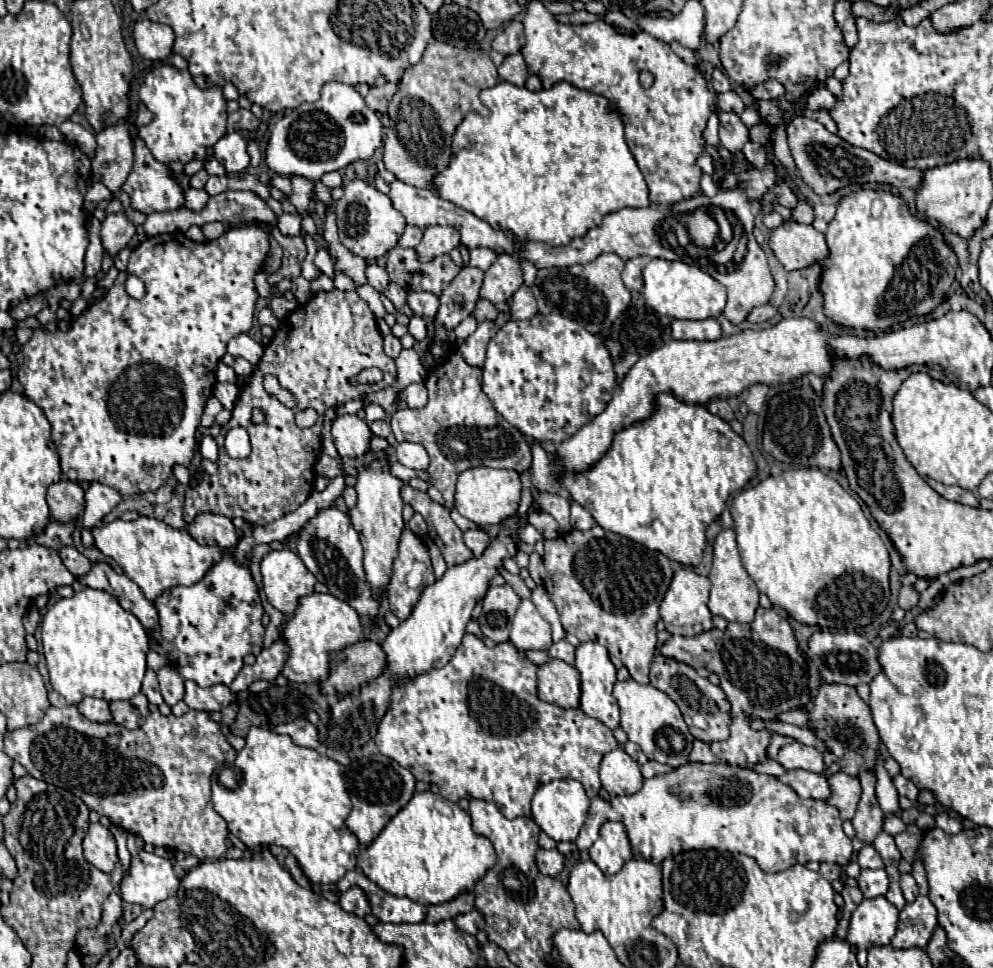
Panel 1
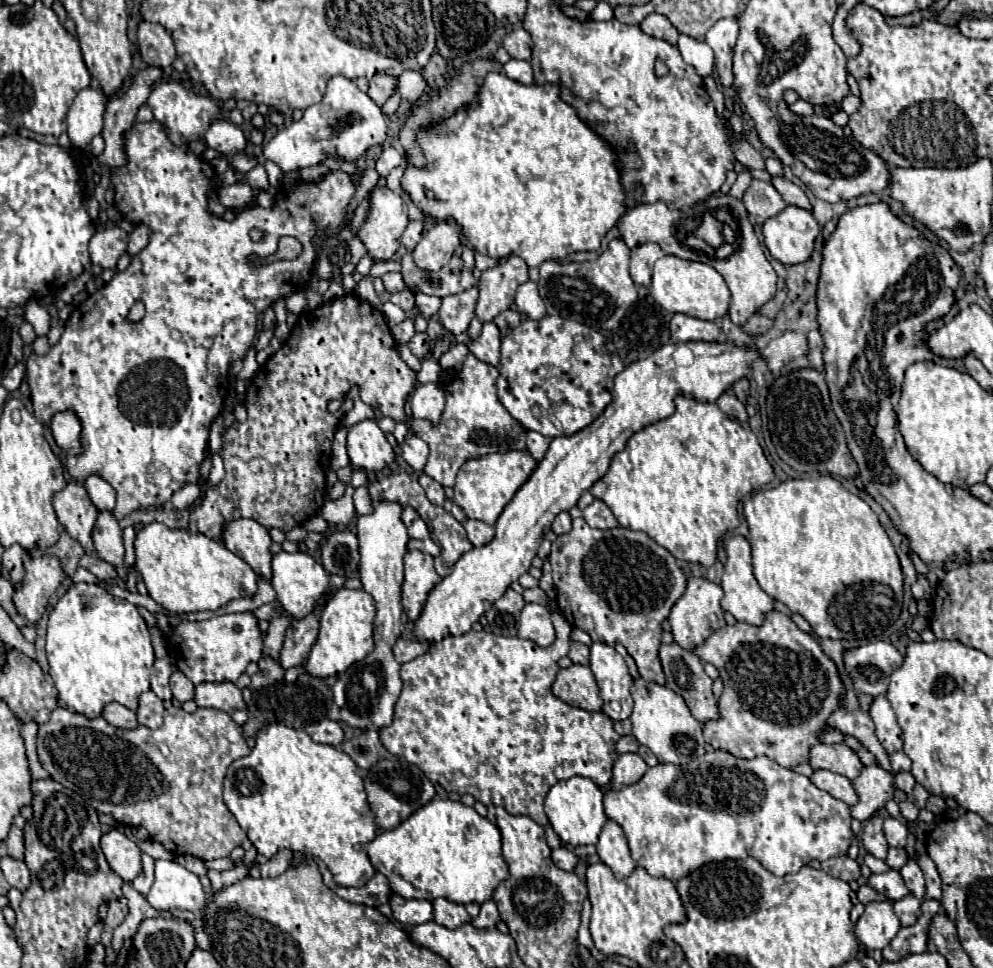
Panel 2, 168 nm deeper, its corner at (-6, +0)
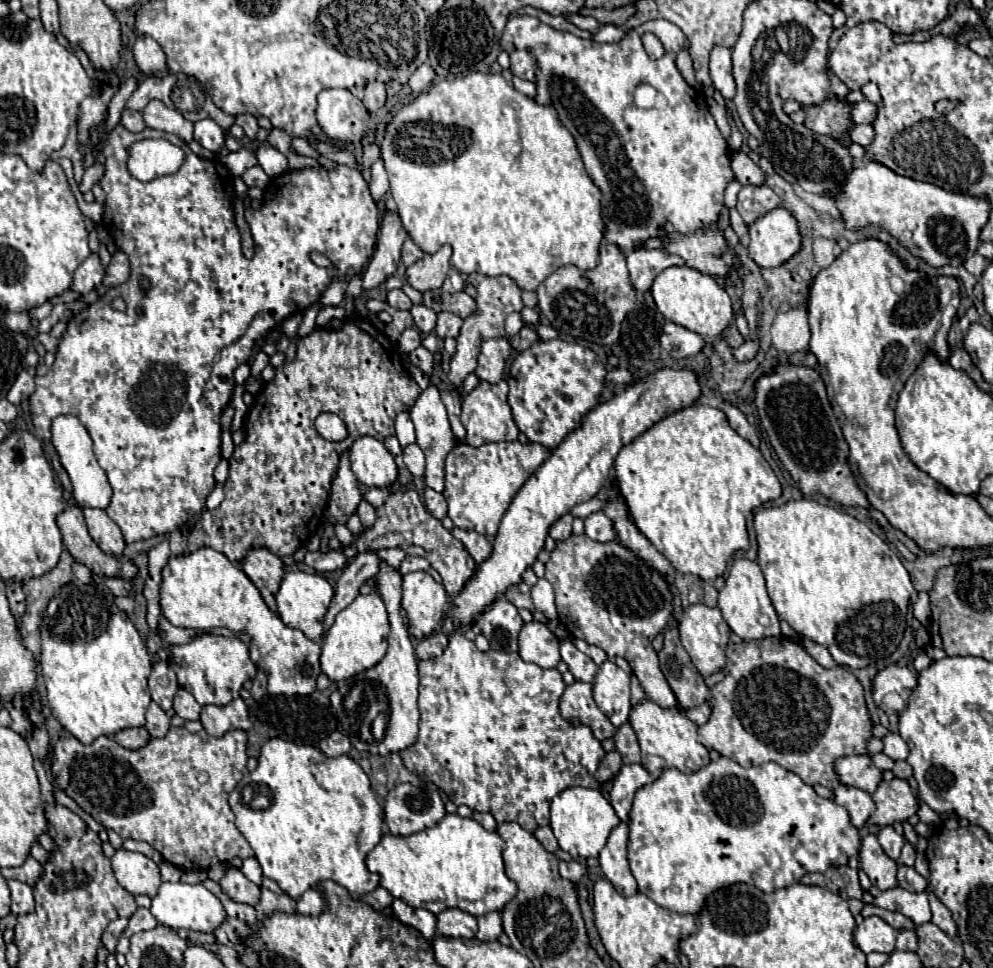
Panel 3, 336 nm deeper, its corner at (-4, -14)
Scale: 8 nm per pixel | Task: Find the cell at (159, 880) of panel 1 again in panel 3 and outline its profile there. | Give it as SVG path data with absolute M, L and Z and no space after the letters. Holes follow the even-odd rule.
M162 882L158 888L158 894L152 898L150 912L160 924L168 928L188 928L198 932L212 932L226 918L226 912L220 900L212 892L208 892L202 884L184 884L184 882L174 882L174 884Z

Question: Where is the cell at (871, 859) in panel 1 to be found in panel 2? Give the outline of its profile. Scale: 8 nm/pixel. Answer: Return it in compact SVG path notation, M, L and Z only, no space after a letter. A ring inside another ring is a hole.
M890 848L888 850L888 858L886 858L886 864L894 870L898 870L900 866L904 866L908 860L908 854L906 854L906 848Z

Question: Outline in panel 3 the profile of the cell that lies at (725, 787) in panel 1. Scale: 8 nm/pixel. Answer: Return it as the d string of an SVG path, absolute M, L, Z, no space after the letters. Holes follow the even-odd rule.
M720 756L716 762L710 762L708 766L700 768L694 774L682 774L674 768L662 770L658 780L654 780L652 784L646 784L646 788L640 788L636 792L634 802L632 802L632 810L630 810L630 820L626 824L628 824L628 832L630 832L628 834L628 864L630 864L630 870L636 878L636 882L638 882L638 890L662 908L670 908L674 912L688 912L688 914L696 914L698 908L702 908L702 900L706 900L706 896L710 892L714 892L722 886L746 882L746 884L760 888L762 892L774 892L778 888L786 888L786 886L800 882L804 872L826 872L830 866L846 864L848 858L856 856L860 850L860 834L850 824L846 808L834 804L832 800L820 798L812 790L812 786L804 784L796 774L784 770L782 766L778 766L774 762L766 762L766 764L752 766L752 768L742 768L740 764L736 764L734 760L724 758L724 756Z

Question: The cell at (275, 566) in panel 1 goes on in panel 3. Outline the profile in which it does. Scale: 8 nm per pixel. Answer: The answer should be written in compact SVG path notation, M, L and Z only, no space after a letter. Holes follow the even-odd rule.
M292 570L292 572L286 572L280 582L276 604L278 604L280 618L286 622L286 626L298 628L306 638L320 642L322 640L322 618L326 614L326 608L330 606L332 596L334 596L334 590L322 576Z

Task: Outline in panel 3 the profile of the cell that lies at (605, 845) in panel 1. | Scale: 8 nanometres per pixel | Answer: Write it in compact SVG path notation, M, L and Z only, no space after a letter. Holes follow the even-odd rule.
M622 822L610 832L608 842L598 858L600 858L600 868L604 876L612 882L612 886L618 892L622 892L622 896L632 896L636 892L636 880L626 860L626 842L628 842L628 828Z

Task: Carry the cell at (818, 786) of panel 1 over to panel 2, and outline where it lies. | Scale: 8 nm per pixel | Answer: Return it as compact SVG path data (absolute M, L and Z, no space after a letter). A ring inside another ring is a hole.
M816 770L810 778L818 788L830 792L834 798L846 802L848 806L854 806L858 802L858 794L852 788L852 782L842 776L842 774L834 774L830 770Z

